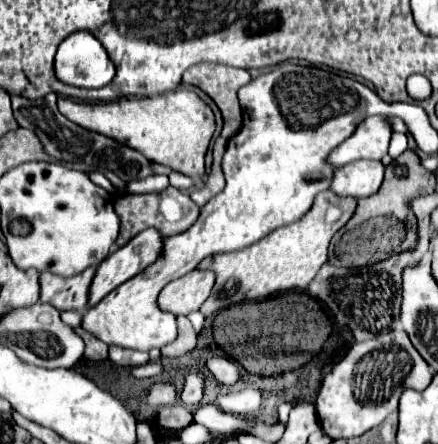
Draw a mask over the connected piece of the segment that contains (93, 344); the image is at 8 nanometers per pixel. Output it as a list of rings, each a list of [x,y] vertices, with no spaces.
[[[76,329],[76,333],[84,339],[84,343],[86,343],[86,357],[88,359],[92,359],[92,361],[102,361],[102,359],[106,359],[108,357],[108,345],[104,343],[104,341],[100,341],[98,337],[92,337],[92,333],[88,333],[86,329]]]

